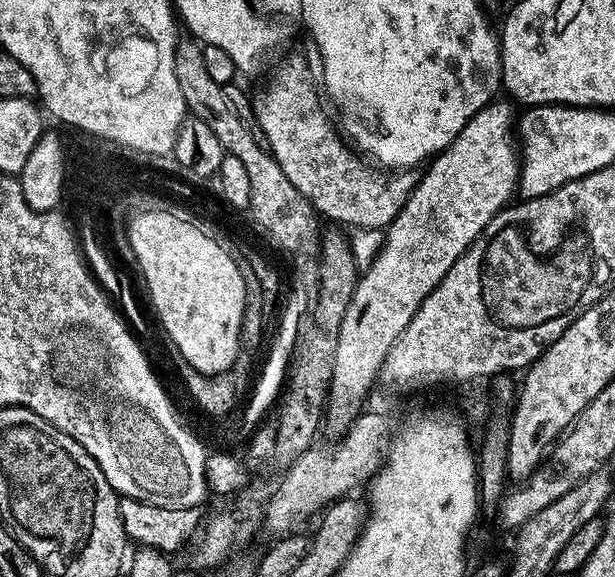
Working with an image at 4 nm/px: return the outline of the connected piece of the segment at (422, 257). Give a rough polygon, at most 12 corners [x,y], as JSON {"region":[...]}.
{"region":[[513,102],[431,158],[342,315],[327,428],[513,200]]}

